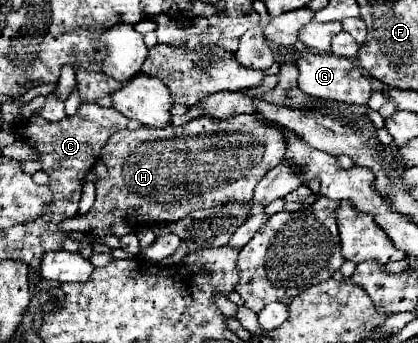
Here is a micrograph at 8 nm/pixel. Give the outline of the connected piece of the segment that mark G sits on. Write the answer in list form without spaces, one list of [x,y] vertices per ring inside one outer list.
[[[329,53],[303,55],[297,61],[299,89],[307,95],[321,97],[321,99],[333,99],[333,101],[341,101],[341,103],[349,103],[349,105],[367,105],[367,101],[371,97],[371,79],[363,77],[363,75],[357,75],[349,67],[357,67],[357,65],[349,59],[335,57],[335,55],[329,55]]]

